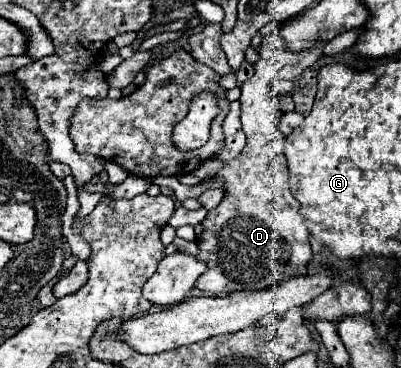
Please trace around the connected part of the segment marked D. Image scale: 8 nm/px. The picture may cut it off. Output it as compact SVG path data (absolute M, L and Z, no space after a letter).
M277 33L267 35L263 39L261 59L255 63L255 75L241 85L239 103L247 145L237 159L227 161L217 173L225 181L225 197L207 213L207 221L203 221L205 231L197 239L197 257L207 263L207 271L195 287L209 295L227 295L233 289L267 289L275 281L307 273L311 259L309 231L299 213L301 205L289 187L283 155L285 135L277 127L281 111L269 93L269 83L275 79L295 79L321 57L323 47L325 41L319 39L313 43L313 49L293 53Z

